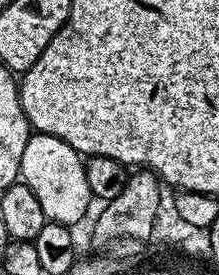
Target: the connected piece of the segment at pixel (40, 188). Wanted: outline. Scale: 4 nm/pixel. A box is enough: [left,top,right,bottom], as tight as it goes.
[20,132,91,227]

